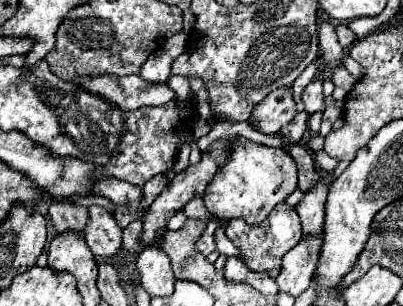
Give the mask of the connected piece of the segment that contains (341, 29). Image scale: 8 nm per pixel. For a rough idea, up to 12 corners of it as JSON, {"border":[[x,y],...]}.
{"border":[[338,25],[336,33],[344,48],[350,47],[357,36],[346,25]]}

